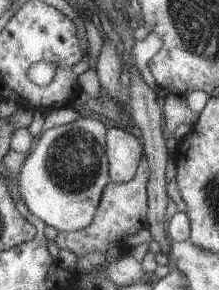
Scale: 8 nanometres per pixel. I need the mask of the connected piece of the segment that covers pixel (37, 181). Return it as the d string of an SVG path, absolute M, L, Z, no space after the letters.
M78 117L74 122L46 129L37 140L16 178L20 197L26 208L38 217L46 226L56 230L71 233L82 230L94 220L102 191L111 181L108 174L108 157L106 154L106 135L108 127L98 120L98 117Z

